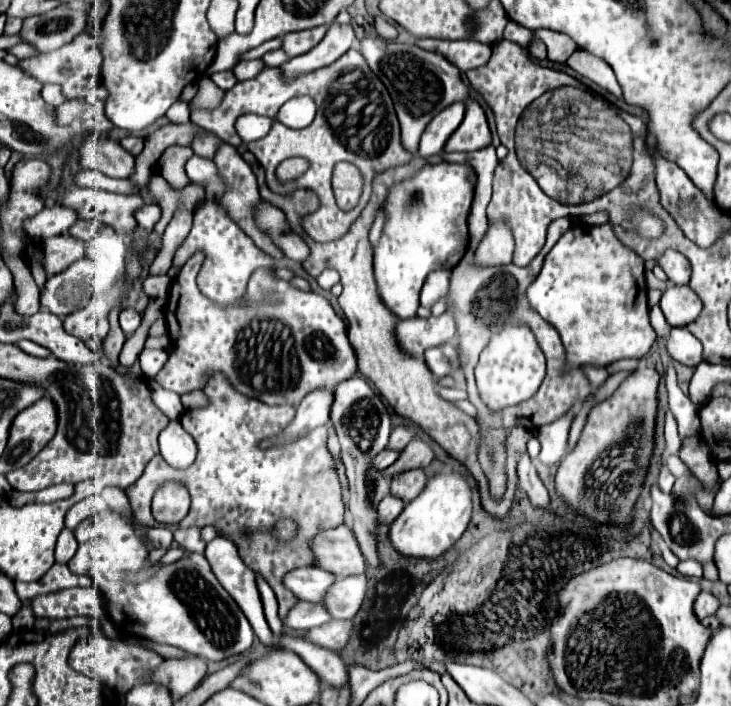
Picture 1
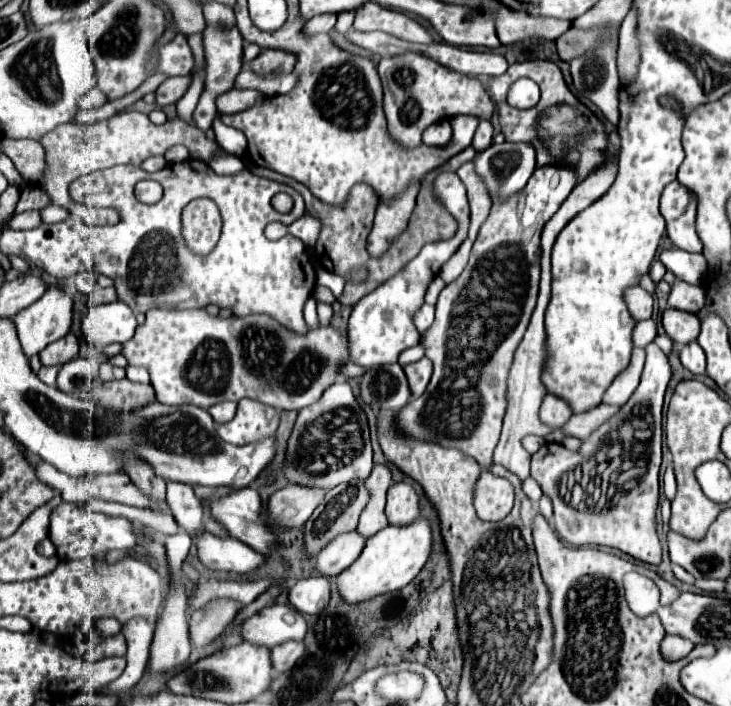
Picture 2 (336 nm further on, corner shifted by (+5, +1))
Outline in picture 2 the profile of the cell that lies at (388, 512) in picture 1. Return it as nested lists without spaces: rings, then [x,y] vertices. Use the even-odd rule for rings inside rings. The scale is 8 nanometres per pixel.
[[[349,531],[349,533],[337,535],[327,547],[321,549],[321,553],[315,559],[315,567],[323,575],[329,575],[329,577],[339,575],[361,555],[365,541],[367,539],[359,531]]]

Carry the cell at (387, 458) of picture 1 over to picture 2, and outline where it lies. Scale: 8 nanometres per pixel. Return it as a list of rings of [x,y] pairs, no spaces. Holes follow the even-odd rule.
[[[289,483],[269,497],[269,517],[285,527],[303,525],[315,507],[323,501],[327,489],[307,487],[299,483]]]

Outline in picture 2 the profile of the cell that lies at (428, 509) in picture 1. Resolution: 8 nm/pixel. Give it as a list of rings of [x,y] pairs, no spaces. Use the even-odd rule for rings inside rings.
[[[417,517],[417,521],[403,527],[387,525],[385,529],[367,539],[363,555],[347,571],[343,571],[343,575],[337,577],[339,593],[347,603],[361,603],[375,595],[403,589],[425,567],[431,555],[431,545],[433,545],[431,521],[425,517]]]

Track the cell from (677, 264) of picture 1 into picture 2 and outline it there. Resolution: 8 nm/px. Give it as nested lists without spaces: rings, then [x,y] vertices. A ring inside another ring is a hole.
[[[677,281],[671,285],[669,307],[699,313],[699,307],[703,307],[703,303],[705,303],[705,291],[699,285],[691,285],[685,281]]]

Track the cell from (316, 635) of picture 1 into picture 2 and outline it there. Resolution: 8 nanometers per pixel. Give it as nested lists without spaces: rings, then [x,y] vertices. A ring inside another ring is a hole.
[[[287,641],[271,649],[271,661],[277,673],[289,671],[295,667],[295,663],[303,657],[305,643],[303,641]]]

